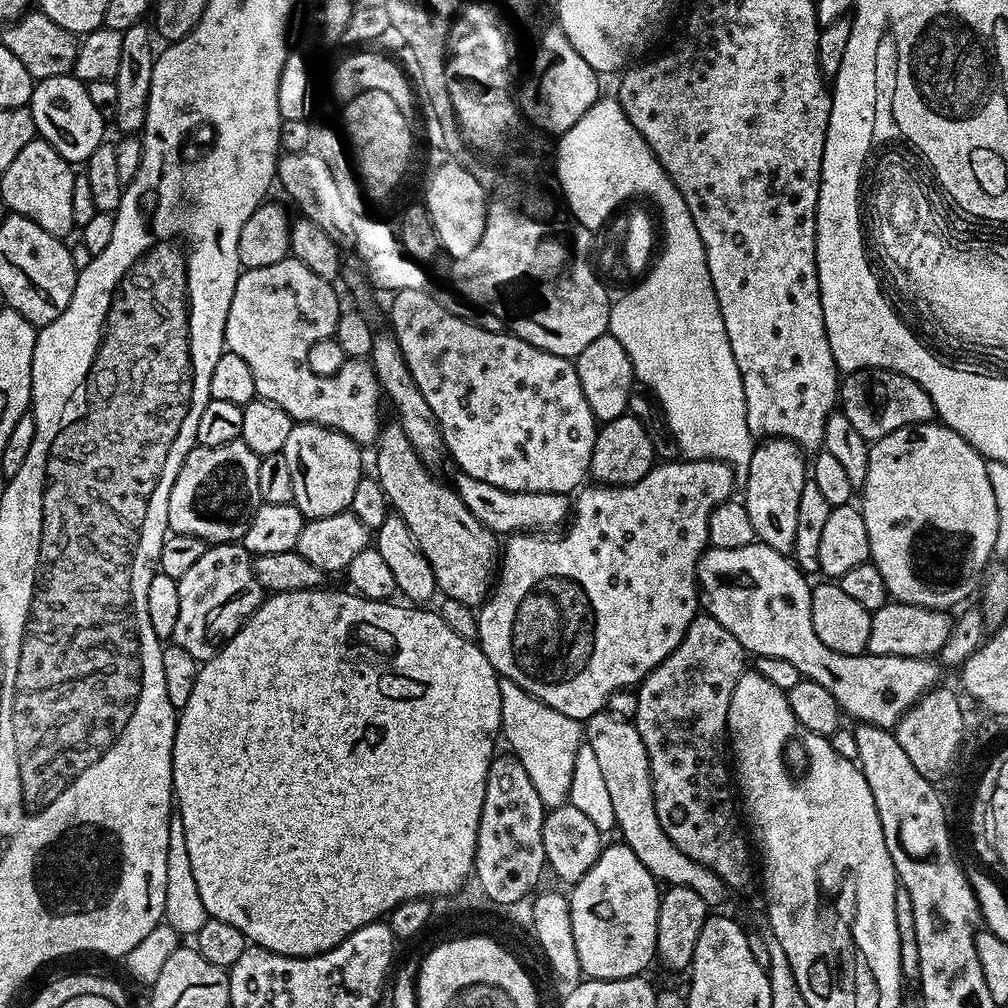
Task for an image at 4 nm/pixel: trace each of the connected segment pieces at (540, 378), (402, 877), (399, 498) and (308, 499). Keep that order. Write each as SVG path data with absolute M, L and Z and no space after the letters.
M402 290L391 297L392 323L390 328L400 344L401 353L412 371L414 382L425 395L431 410L440 424L444 436L444 447L447 455L456 459L456 468L465 472L470 478L478 478L482 482L490 482L490 486L498 486L507 492L562 492L572 494L589 479L590 458L594 454L594 442L598 431L596 415L590 410L590 402L586 402L586 394L582 394L582 382L578 382L576 365L569 357L550 354L538 346L530 346L522 338L513 336L511 331L495 332L482 330L482 326L474 326L462 318L448 312L443 303L440 304L428 290Z
M321 586L321 587L319 587L319 588L311 588L311 589L310 589L310 590L294 590L294 591L293 591L293 592L278 592L278 593L275 593L275 594L272 594L272 595L269 595L269 596L268 596L268 597L267 597L267 599L265 599L265 601L264 601L264 603L263 603L263 604L261 604L261 605L260 605L260 609L259 609L259 610L258 610L258 611L256 611L256 613L255 613L255 614L254 614L254 615L252 615L252 616L249 616L249 617L248 617L248 619L247 619L247 620L245 620L245 621L244 621L244 623L243 623L243 624L241 624L241 625L240 625L240 628L239 628L239 629L238 629L238 630L237 630L237 632L235 632L235 633L234 633L234 634L233 634L233 636L232 636L232 637L231 637L231 638L229 638L229 639L228 639L228 640L226 640L226 641L224 641L224 643L223 643L223 644L221 644L221 645L219 645L219 647L217 647L217 650L216 650L216 653L214 653L214 655L212 655L212 656L211 656L211 657L210 657L210 658L209 658L209 660L205 660L205 661L203 661L203 663L201 663L201 664L200 664L200 672L199 672L199 674L198 674L198 675L196 675L196 681L195 681L195 682L194 682L194 691L192 691L192 693L190 693L190 702L186 702L186 706L185 706L185 707L184 707L184 708L182 708L182 709L179 709L179 712L178 712L178 719L177 719L177 721L176 721L176 737L175 737L175 738L174 738L174 750L173 750L173 751L172 751L172 790L173 790L173 793L174 793L174 800L175 800L175 803L176 803L176 804L177 804L177 805L178 805L178 818L179 818L179 819L180 819L180 821L181 821L181 822L182 822L182 826L183 826L183 827L184 827L184 837L185 837L185 838L186 838L186 854L190 854L190 866L194 866L194 882L195 882L195 884L196 884L196 885L197 885L197 886L198 886L198 898L202 898L202 906L206 906L206 910L207 910L207 911L208 911L208 914L209 914L209 917L211 917L211 919L213 919L213 920L221 920L221 921L222 921L222 922L230 922L230 926L234 926L234 927L235 927L235 928L237 928L237 929L238 929L238 930L242 930L242 934L243 934L243 935L244 935L244 937L246 937L246 938L247 938L247 940L249 940L249 941L250 941L250 942L251 942L251 943L252 943L252 944L253 944L253 945L255 945L255 947L258 947L258 948L265 948L265 949L266 949L266 950L270 950L270 951L271 951L271 952L277 952L277 953L278 953L278 954L282 954L282 955L283 955L283 956L299 956L299 957L301 957L301 958L307 958L307 957L309 957L309 956L317 956L317 955L318 955L318 954L319 954L319 953L320 953L320 952L325 952L325 951L326 951L326 950L330 950L330 949L331 949L331 948L333 948L333 947L334 947L334 946L338 946L338 945L339 945L339 944L341 944L341 942L342 942L342 941L343 941L343 940L344 940L344 939L346 939L346 937L348 937L348 935L350 935L350 933L352 933L352 932L353 932L353 931L354 931L354 930L358 930L358 929L359 929L359 928L361 928L361 927L362 927L362 926L366 926L366 925L367 925L367 924L374 924L374 923L377 923L377 921L379 921L379 920L380 920L380 919L381 919L381 918L384 918L384 917L387 917L387 916L388 916L388 915L389 915L389 914L391 914L391 912L392 912L392 911L394 911L394 910L395 910L395 908L397 908L397 906L399 906L399 904L401 904L401 903L402 903L402 902L406 902L406 901L407 901L407 900L418 900L418 899L421 899L421 898L435 898L435 897L439 897L439 896L440 896L440 895L441 895L441 894L456 894L456 893L459 893L459 892L460 892L460 891L461 891L461 889L463 889L463 888L464 888L464 886L465 886L465 885L466 885L466 884L468 884L468 882L469 882L469 880L470 880L470 877L471 877L471 876L472 876L472 875L473 875L473 872L474 872L474 871L473 871L473 868L474 868L474 866L475 866L475 858L476 858L476 839L477 839L477 838L478 838L478 837L479 837L479 820L480 820L480 819L481 819L481 818L482 818L482 810L483 810L483 800L484 800L484 799L485 799L485 798L486 798L486 786L487 786L487 772L488 772L488 771L489 771L489 770L490 770L490 764L491 764L491 762L492 762L492 760L493 760L493 757L494 757L494 753L495 753L495 752L496 752L496 751L497 751L497 749L496 749L496 750L495 750L495 748L496 748L496 740L495 740L495 736L497 736L497 737L499 737L499 736L500 736L500 735L501 735L501 732L502 732L502 729L501 729L501 726L500 726L500 719L501 719L501 718L502 718L502 698L501 698L501 697L500 697L500 681L501 681L501 677L499 677L499 676L497 676L497 675L496 675L496 671L495 671L495 670L494 670L494 666L490 666L490 662L489 662L489 661L488 661L488 659L487 659L487 658L486 658L486 654L485 654L485 653L484 653L484 652L483 652L483 651L482 651L482 649L481 649L481 648L480 648L480 646L479 646L479 643L476 643L476 642L473 642L473 641L471 641L471 640L467 640L467 639L466 639L466 638L462 638L462 637L461 637L461 636L459 636L459 635L458 635L458 634L454 634L454 630L450 630L450 626L446 626L446 622L445 622L445 621L444 621L444 619L443 619L443 618L442 618L442 617L440 617L440 614L439 614L439 611L436 611L436 610L432 610L432 612L427 612L427 610L426 610L426 609L424 609L424 608L427 608L427 607L424 607L424 606L405 606L405 605L404 605L404 604L403 604L403 603L400 603L400 604L401 604L401 605L400 605L400 604L392 604L392 603L396 603L396 602L389 602L389 601L388 601L388 600L367 600L367 599L366 599L366 598L365 598L365 597L364 597L364 596L361 596L361 595L359 595L359 594L357 594L357 593L355 593L355 592L353 592L353 591L351 591L351 590L345 590L345 592L335 592L335 590L334 590L334 589L332 589L332 588L328 588L328 587L329 587L329 586Z
M399 422L385 423L381 427L374 451L376 481L382 486L389 505L400 515L402 522L410 526L422 554L426 554L426 562L430 562L434 570L437 589L450 600L473 606L483 604L498 572L497 533L478 522L455 487L448 485L447 488L435 476L436 472L424 464Z
M299 422L293 423L290 435L286 437L286 446L284 447L283 454L286 458L286 463L290 466L290 483L294 485L294 498L292 503L298 506L298 510L308 520L317 520L318 518L330 518L330 514L338 514L339 512L347 512L351 509L352 499L354 498L354 489L358 487L364 468L364 456L362 453L361 445L354 443L346 434L342 434L333 428L327 428L321 424L302 424Z

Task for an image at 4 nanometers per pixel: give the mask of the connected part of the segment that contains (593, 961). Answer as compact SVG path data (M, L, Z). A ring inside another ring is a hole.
M623 842L609 843L605 847L598 862L586 870L579 882L571 885L568 896L575 949L585 977L593 980L621 980L639 976L645 971L644 967L656 956L661 895L661 885L652 877L650 870L638 862L638 854L634 854L634 850L630 850Z

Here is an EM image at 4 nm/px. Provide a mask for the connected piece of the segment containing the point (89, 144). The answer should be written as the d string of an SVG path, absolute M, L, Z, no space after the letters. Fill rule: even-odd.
M71 74L35 81L30 111L39 139L45 140L56 153L73 166L83 165L90 158L90 154L94 154L94 150L98 150L98 146L105 143L104 124L106 124L106 117L98 114L98 109L94 107L94 102L88 93L88 85L83 80L77 80Z

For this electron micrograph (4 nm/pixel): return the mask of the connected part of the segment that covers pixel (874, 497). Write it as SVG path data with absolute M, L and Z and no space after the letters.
M942 423L918 424L910 428L899 428L875 441L868 449L870 466L866 470L866 482L858 496L858 507L866 522L866 534L870 538L870 560L882 574L882 582L886 582L886 590L893 601L902 604L913 604L923 608L952 610L955 604L963 605L972 591L981 587L985 573L990 567L995 550L995 539L998 535L998 507L994 502L993 487L990 486L989 475L983 456L954 430Z

